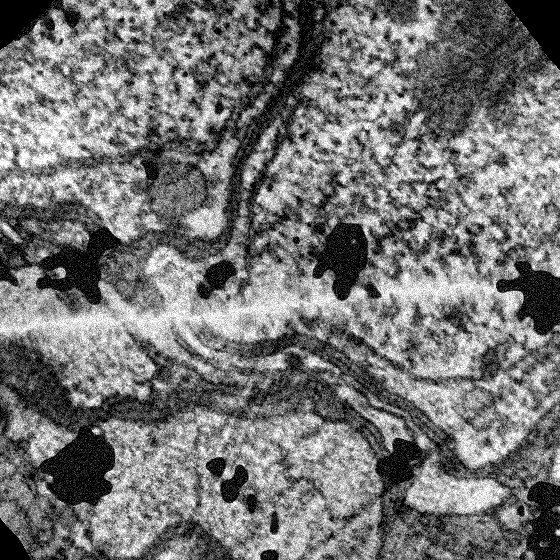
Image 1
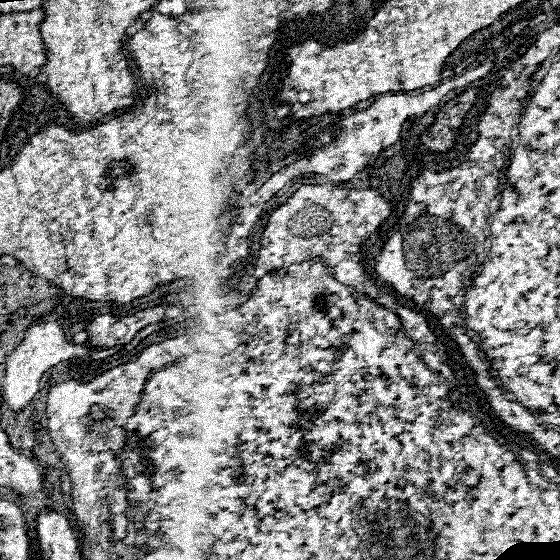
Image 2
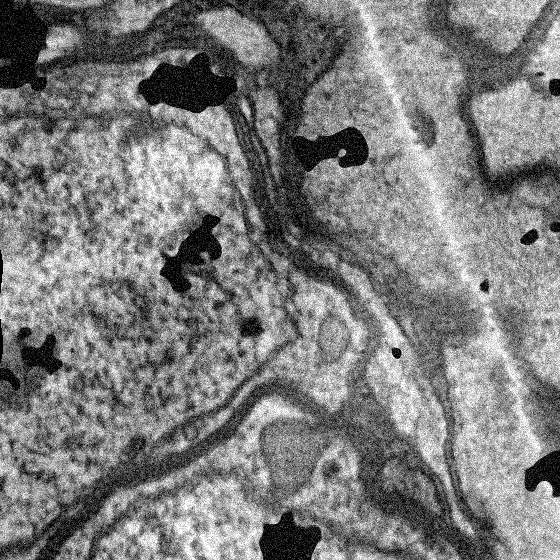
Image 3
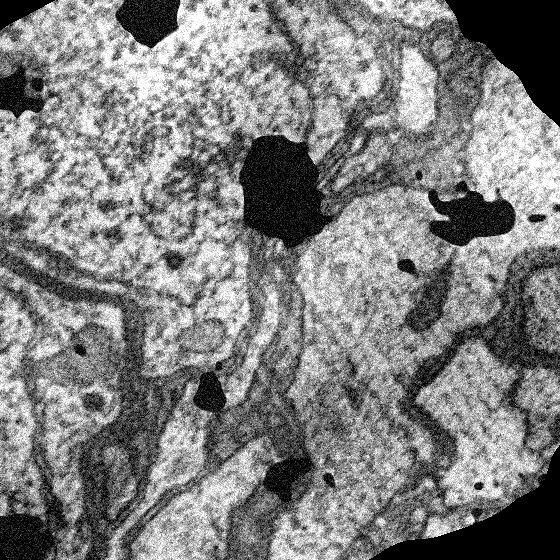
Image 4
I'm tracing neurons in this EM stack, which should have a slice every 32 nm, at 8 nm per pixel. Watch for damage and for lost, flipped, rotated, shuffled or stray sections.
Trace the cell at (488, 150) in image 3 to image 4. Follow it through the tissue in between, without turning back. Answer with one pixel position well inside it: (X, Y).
(468, 399)

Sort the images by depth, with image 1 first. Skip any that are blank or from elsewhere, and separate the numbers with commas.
1, 2, 3, 4

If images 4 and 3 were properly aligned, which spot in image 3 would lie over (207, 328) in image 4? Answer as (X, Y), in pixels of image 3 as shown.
(326, 334)

